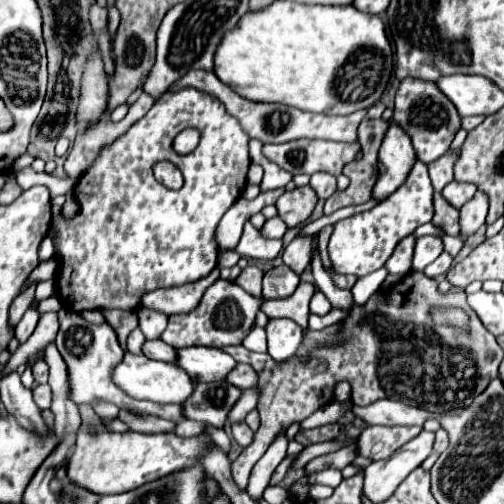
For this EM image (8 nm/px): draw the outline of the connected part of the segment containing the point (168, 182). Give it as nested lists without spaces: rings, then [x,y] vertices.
[[[162,161],[162,163],[154,163],[154,175],[156,179],[166,185],[168,189],[180,189],[184,185],[184,179],[182,179],[182,173],[178,171],[176,165],[168,163],[168,161]]]

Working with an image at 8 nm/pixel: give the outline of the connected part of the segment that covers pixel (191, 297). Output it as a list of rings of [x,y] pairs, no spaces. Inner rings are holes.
[[[214,269],[206,277],[180,285],[180,287],[170,287],[170,289],[154,289],[142,297],[142,305],[162,311],[166,315],[174,313],[190,313],[198,301],[202,299],[202,293],[220,277],[220,271]]]

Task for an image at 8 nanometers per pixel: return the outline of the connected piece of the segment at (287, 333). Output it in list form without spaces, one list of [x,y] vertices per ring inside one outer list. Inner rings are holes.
[[[270,319],[266,325],[268,333],[268,355],[276,363],[284,363],[294,357],[300,341],[302,341],[302,327],[290,319]]]

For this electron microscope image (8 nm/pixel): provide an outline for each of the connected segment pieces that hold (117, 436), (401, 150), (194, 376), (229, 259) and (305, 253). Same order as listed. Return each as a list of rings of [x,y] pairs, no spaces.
[[[80,405],[78,409],[82,415],[82,427],[78,429],[74,451],[68,457],[66,473],[74,485],[82,489],[90,489],[90,493],[98,493],[100,497],[110,493],[126,493],[148,481],[154,481],[174,471],[180,471],[184,467],[190,467],[196,463],[200,453],[206,451],[206,445],[212,443],[208,435],[198,435],[192,439],[182,439],[174,433],[144,435],[136,431],[128,431],[128,433],[104,431],[98,435],[90,435],[88,429],[98,425],[96,413],[90,405]]]
[[[390,123],[378,153],[378,181],[372,189],[372,199],[380,203],[390,197],[390,193],[398,191],[414,167],[414,161],[416,153],[410,137],[398,125]]]
[[[192,347],[192,349],[178,349],[176,363],[188,373],[188,377],[194,383],[210,383],[226,379],[236,361],[222,349]]]
[[[223,250],[218,257],[217,266],[222,268],[231,268],[237,264],[240,256],[234,250]]]
[[[296,237],[282,253],[284,263],[296,273],[300,275],[306,265],[310,263],[310,237]]]

